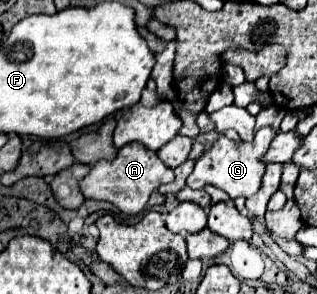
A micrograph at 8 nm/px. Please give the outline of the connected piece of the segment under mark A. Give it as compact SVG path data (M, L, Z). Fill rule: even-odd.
M139 142L125 144L115 160L99 160L91 166L91 172L81 180L81 192L85 198L93 200L107 200L115 204L123 214L137 214L147 204L153 190L161 184L173 182L175 174L169 166L165 166L157 154Z

